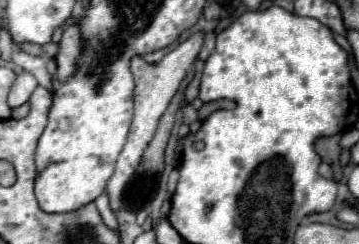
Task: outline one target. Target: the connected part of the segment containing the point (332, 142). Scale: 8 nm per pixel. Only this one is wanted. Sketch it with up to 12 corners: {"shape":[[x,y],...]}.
{"shape":[[341,135],[323,137],[315,143],[319,157],[335,165],[339,163]]}

